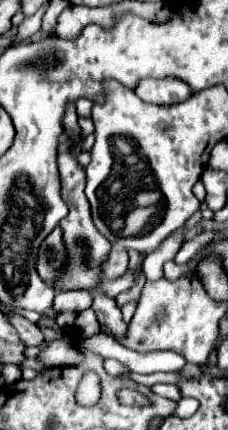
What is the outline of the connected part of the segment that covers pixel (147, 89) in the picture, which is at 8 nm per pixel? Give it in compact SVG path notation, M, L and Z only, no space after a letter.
M164 77L164 79L140 79L134 87L134 93L146 101L146 103L156 103L156 105L172 105L186 101L192 95L192 89L176 77Z

